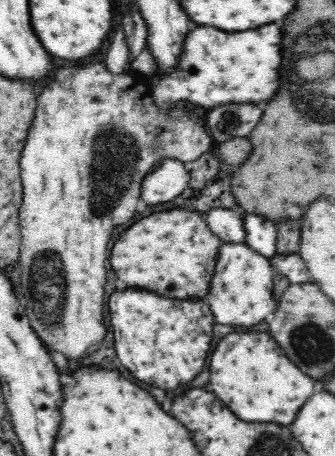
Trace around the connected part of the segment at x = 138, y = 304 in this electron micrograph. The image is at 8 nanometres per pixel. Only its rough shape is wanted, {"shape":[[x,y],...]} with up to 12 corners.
{"shape":[[146,290],[110,302],[120,364],[174,390],[200,376],[204,302]]}

